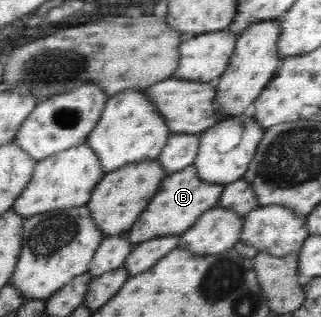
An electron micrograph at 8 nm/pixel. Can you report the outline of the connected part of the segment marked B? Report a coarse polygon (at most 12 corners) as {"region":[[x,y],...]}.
{"region":[[193,165],[165,175],[128,231],[134,247],[181,237],[223,185]]}

